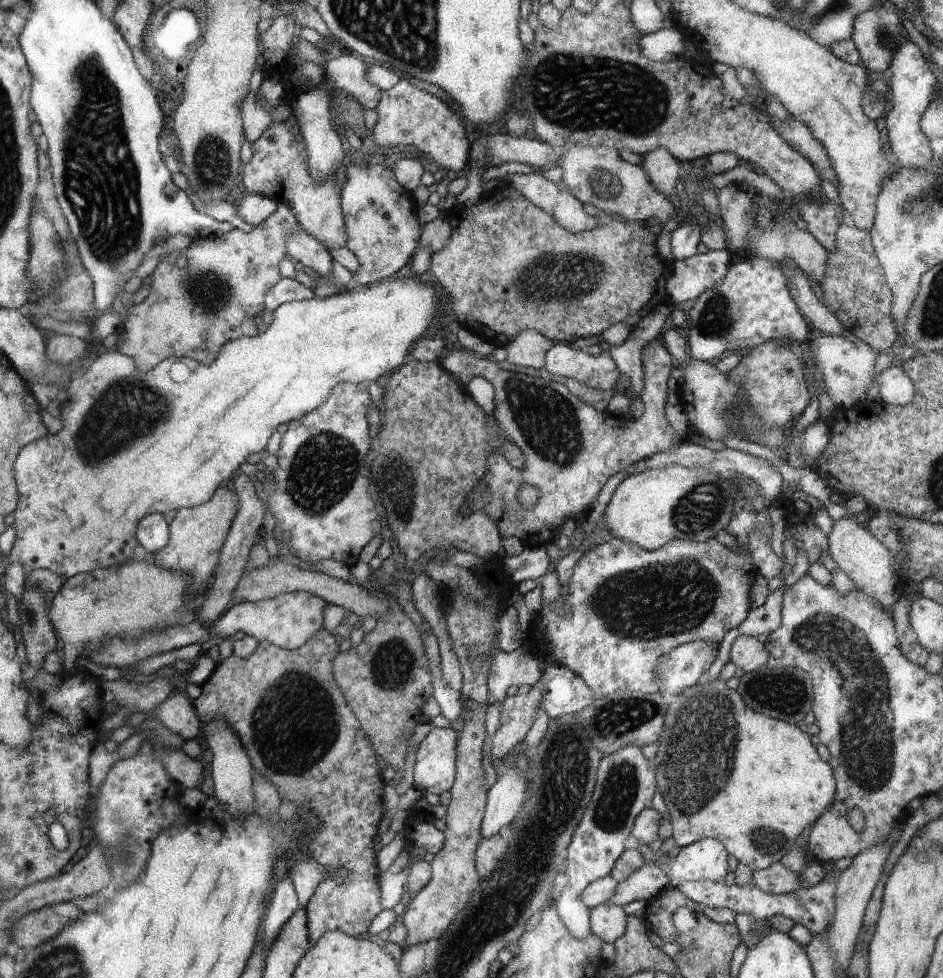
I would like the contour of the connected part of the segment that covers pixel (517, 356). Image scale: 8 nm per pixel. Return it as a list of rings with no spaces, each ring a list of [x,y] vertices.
[[[526,329],[520,332],[506,347],[507,360],[512,364],[530,368],[544,368],[545,356],[556,342],[546,338],[537,330]]]

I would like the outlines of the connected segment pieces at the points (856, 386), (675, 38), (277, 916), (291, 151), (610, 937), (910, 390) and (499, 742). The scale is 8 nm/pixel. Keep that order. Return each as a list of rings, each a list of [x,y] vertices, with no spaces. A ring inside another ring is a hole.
[[[851,332],[818,336],[815,340],[806,340],[802,343],[808,350],[814,360],[814,366],[820,370],[824,378],[826,392],[830,400],[836,404],[837,409],[849,410],[854,408],[859,400],[866,400],[867,393],[874,381],[875,366],[877,353],[862,342]]]
[[[673,23],[658,30],[656,34],[644,35],[640,38],[640,54],[644,54],[654,62],[672,61],[682,57],[684,52],[684,40],[682,31]]]
[[[284,877],[274,887],[270,906],[264,918],[264,950],[270,950],[272,942],[280,934],[280,928],[292,918],[292,914],[299,908],[299,900],[292,881]]]
[[[284,121],[273,122],[252,144],[252,158],[242,168],[244,187],[248,193],[270,196],[275,205],[288,204],[299,226],[306,234],[316,238],[316,242],[323,244],[326,250],[344,248],[347,234],[340,206],[343,168],[320,184],[314,184],[304,156],[304,144],[303,138],[292,134],[290,124],[284,124]]]
[[[602,903],[590,909],[589,923],[594,936],[602,938],[602,942],[614,942],[626,932],[627,914],[620,906]]]
[[[891,365],[878,374],[879,393],[882,401],[892,406],[904,406],[915,395],[913,380],[900,366]]]
[[[536,683],[519,684],[516,694],[505,700],[500,713],[500,726],[490,740],[492,760],[506,758],[506,754],[524,740],[538,710],[543,707],[542,702],[542,693]]]

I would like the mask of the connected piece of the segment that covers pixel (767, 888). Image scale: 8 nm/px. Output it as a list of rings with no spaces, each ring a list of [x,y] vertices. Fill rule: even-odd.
[[[780,861],[768,868],[753,870],[753,883],[766,894],[792,894],[800,888],[800,876],[790,868],[782,865]]]

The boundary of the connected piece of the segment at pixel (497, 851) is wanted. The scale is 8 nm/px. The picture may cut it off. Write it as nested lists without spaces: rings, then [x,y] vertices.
[[[495,834],[492,838],[482,838],[479,842],[475,854],[476,872],[480,880],[488,880],[500,864],[504,864],[504,856],[508,852],[507,842],[499,835]]]

